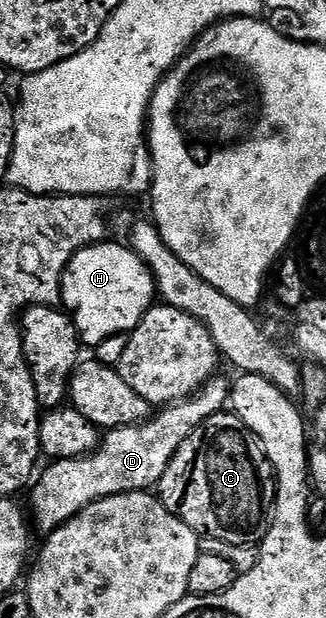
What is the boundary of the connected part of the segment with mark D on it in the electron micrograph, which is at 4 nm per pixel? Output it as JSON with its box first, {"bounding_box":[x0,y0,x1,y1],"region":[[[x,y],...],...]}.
{"bounding_box":[27,375,231,535],"region":[[[215,375],[192,397],[164,406],[139,425],[108,430],[100,438],[97,448],[86,457],[50,460],[49,466],[40,470],[39,476],[28,490],[27,509],[36,532],[38,529],[41,535],[52,533],[63,523],[79,515],[79,511],[104,497],[120,493],[140,493],[156,487],[163,479],[163,471],[167,471],[175,451],[179,451],[187,435],[191,435],[191,431],[211,419],[211,415],[226,408],[231,383],[221,376]]]}

